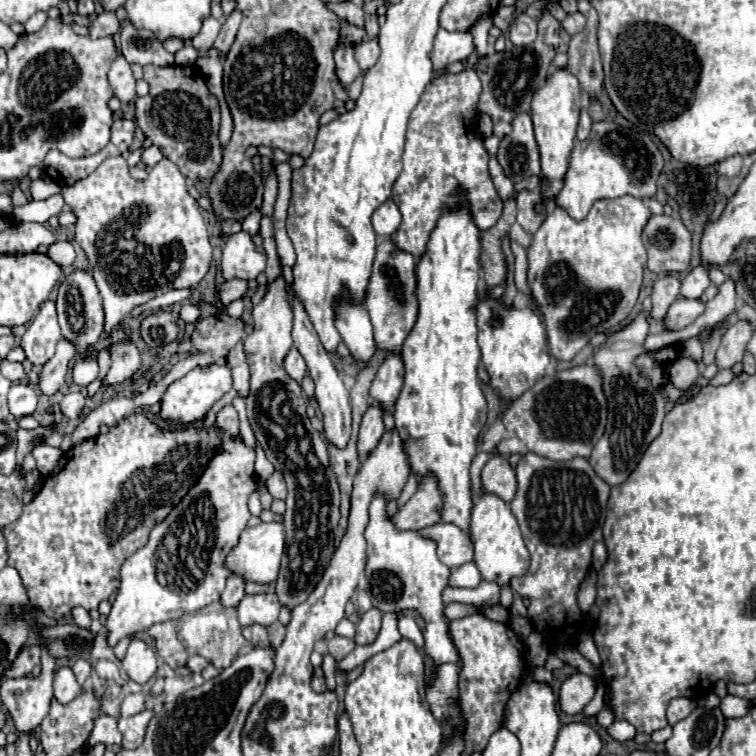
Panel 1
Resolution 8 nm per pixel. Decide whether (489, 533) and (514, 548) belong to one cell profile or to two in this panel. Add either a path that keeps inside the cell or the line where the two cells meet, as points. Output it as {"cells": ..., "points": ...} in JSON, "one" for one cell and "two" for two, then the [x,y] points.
{"cells":"one","points":[[501,539]]}

